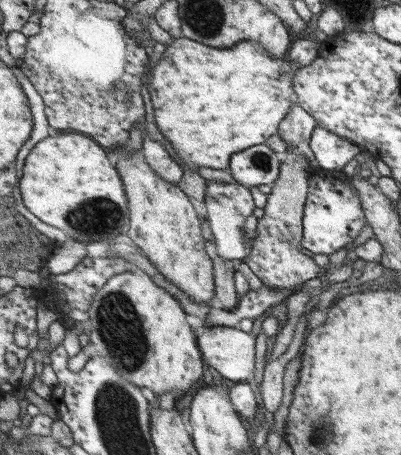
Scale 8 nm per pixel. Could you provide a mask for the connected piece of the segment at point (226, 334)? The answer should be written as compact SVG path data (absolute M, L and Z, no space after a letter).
M239 326L209 327L199 337L204 357L223 376L239 384L241 380L251 382L257 376L257 335L259 329L249 333L241 330Z

